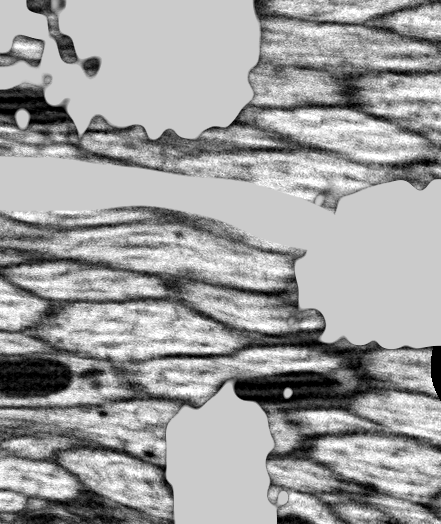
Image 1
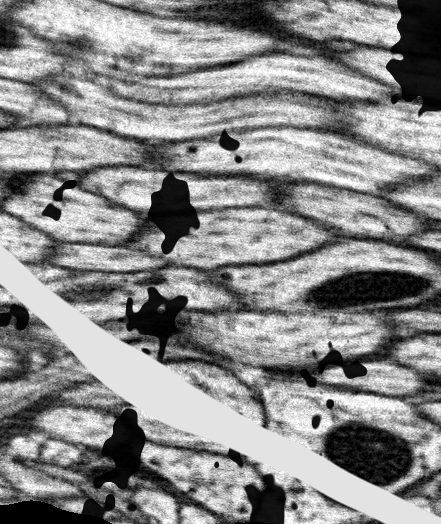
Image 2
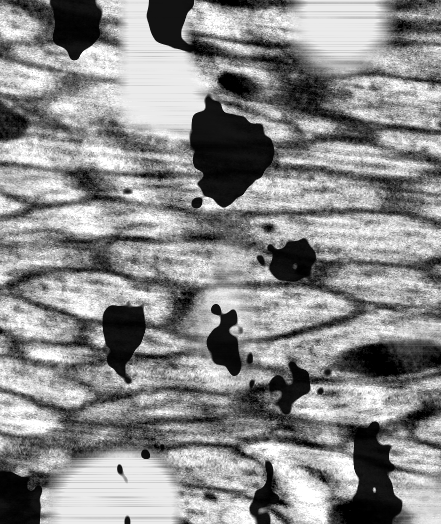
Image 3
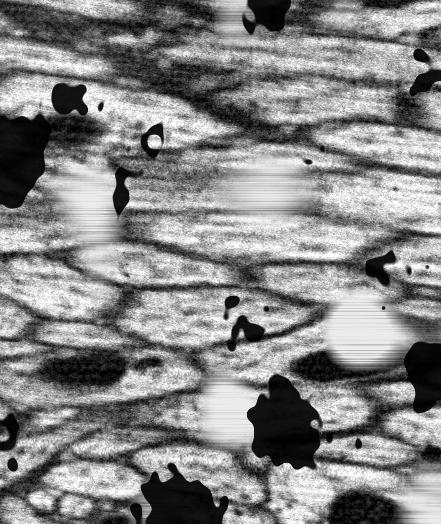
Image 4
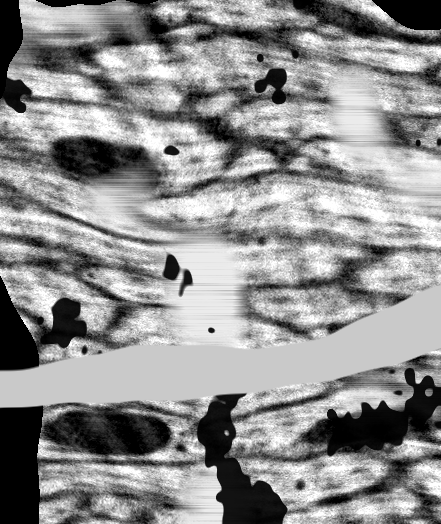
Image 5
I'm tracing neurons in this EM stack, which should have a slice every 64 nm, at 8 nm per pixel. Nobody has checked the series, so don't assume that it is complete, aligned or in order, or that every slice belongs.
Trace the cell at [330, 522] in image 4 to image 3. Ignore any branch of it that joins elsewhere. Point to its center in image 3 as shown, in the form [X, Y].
[345, 513]

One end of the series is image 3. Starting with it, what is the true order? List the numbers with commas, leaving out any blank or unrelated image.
3, 2, 4, 1, 5

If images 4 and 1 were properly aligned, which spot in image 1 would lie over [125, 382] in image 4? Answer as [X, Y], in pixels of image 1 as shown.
[67, 389]

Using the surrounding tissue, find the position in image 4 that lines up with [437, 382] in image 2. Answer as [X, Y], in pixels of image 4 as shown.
[436, 453]

